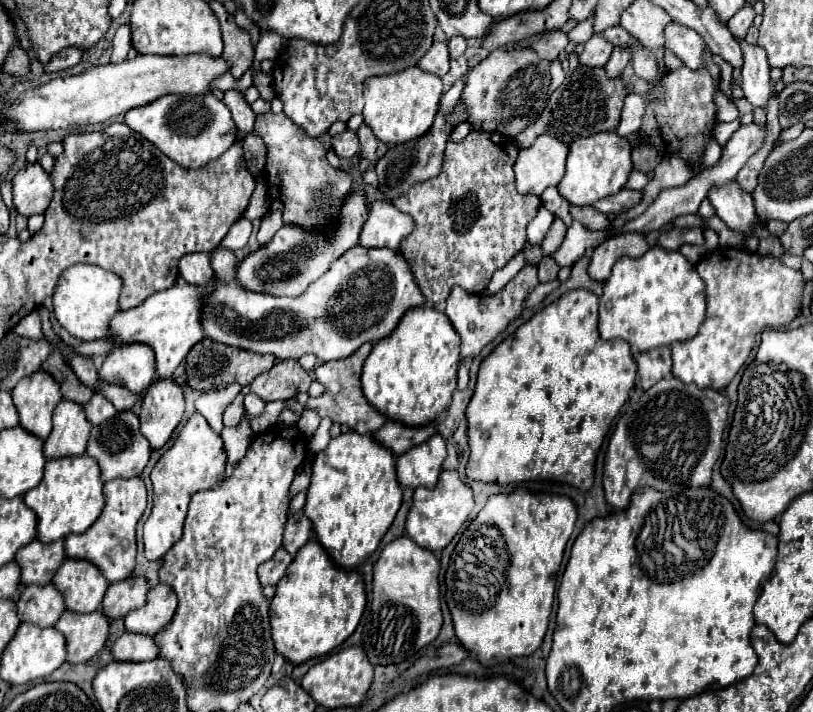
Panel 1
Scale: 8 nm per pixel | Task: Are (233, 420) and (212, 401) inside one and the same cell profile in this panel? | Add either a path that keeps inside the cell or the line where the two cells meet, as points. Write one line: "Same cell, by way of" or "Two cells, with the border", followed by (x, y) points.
Two cells, with the border (224, 427), (223, 414), (225, 408), (229, 406), (229, 404), (231, 404), (231, 402), (233, 402), (233, 400), (238, 395), (240, 395)

